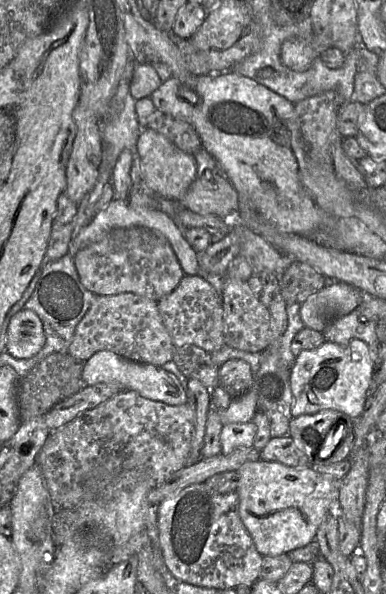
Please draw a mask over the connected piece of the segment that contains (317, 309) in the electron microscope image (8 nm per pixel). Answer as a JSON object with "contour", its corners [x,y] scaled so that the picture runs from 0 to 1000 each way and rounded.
{"contour":[[[860,473],[777,512],[777,534],[788,549],[832,559],[863,537],[922,520],[943,495],[886,473]]]}

